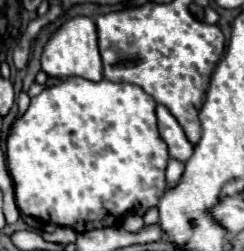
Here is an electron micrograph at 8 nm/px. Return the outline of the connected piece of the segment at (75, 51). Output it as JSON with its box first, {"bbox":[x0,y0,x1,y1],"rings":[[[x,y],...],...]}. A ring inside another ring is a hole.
{"bbox":[42,16,102,80],"rings":[[[76,16],[72,20],[66,20],[46,42],[42,52],[42,70],[52,78],[68,78],[68,76],[80,76],[86,80],[102,80],[102,60],[98,52],[98,36],[96,36],[96,24],[88,16]]]}

